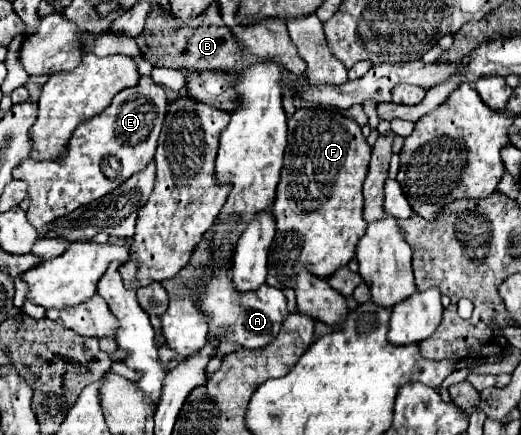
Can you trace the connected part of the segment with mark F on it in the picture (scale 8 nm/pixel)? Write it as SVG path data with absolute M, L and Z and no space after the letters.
M301 108L293 114L289 120L289 144L285 150L281 182L273 204L277 232L269 252L269 286L279 290L295 288L295 278L301 270L309 270L317 278L329 278L337 268L343 268L353 260L357 240L361 240L367 228L367 222L363 220L361 188L367 178L369 158L371 146L365 142L361 128L353 120L339 116L321 120L321 110L311 112L309 108Z

